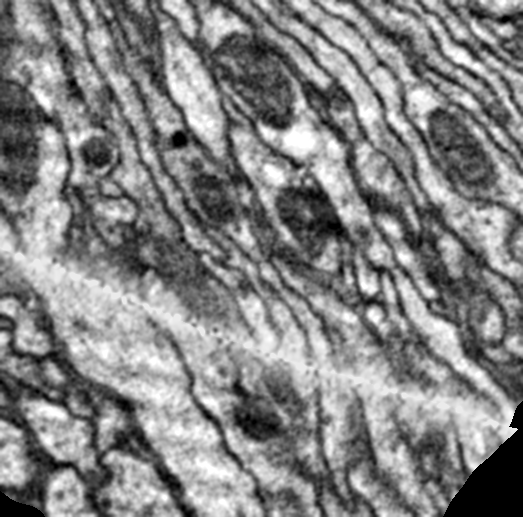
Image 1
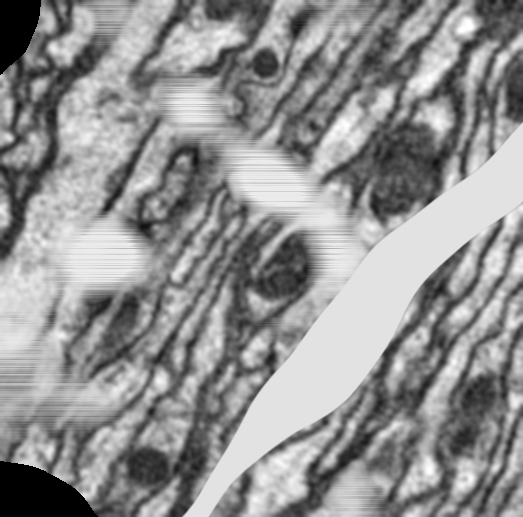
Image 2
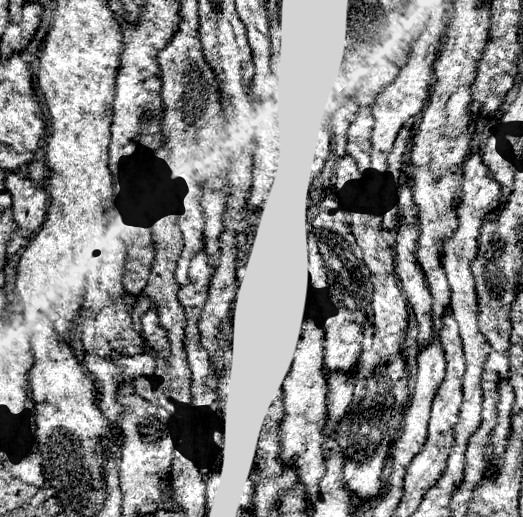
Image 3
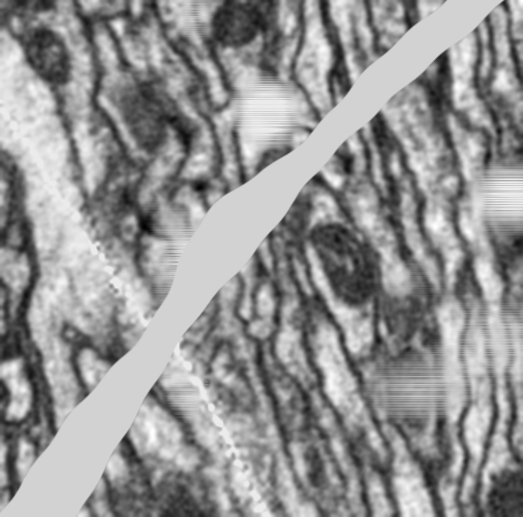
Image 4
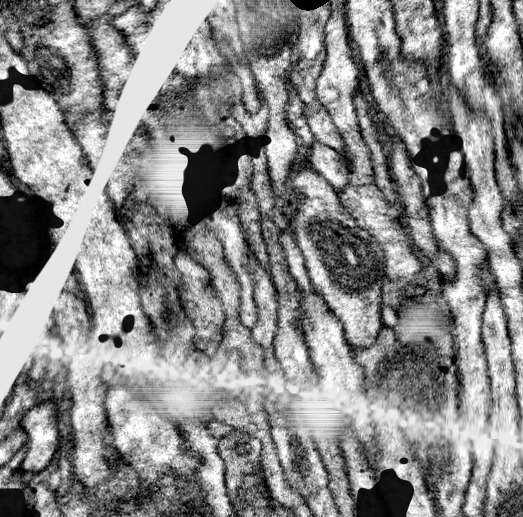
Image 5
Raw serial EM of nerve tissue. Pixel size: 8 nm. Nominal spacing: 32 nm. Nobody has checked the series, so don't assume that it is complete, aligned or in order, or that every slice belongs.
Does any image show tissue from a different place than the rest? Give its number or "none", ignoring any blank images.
none

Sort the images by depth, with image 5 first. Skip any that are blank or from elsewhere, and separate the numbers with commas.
5, 4, 3, 2, 1

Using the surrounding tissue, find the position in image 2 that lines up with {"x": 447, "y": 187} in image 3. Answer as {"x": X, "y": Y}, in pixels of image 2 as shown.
{"x": 397, "y": 457}

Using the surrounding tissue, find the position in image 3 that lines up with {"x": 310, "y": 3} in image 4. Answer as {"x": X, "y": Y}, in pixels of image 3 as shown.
{"x": 424, "y": 42}

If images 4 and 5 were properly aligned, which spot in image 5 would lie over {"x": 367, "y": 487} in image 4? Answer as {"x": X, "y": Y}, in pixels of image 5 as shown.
{"x": 353, "y": 482}

